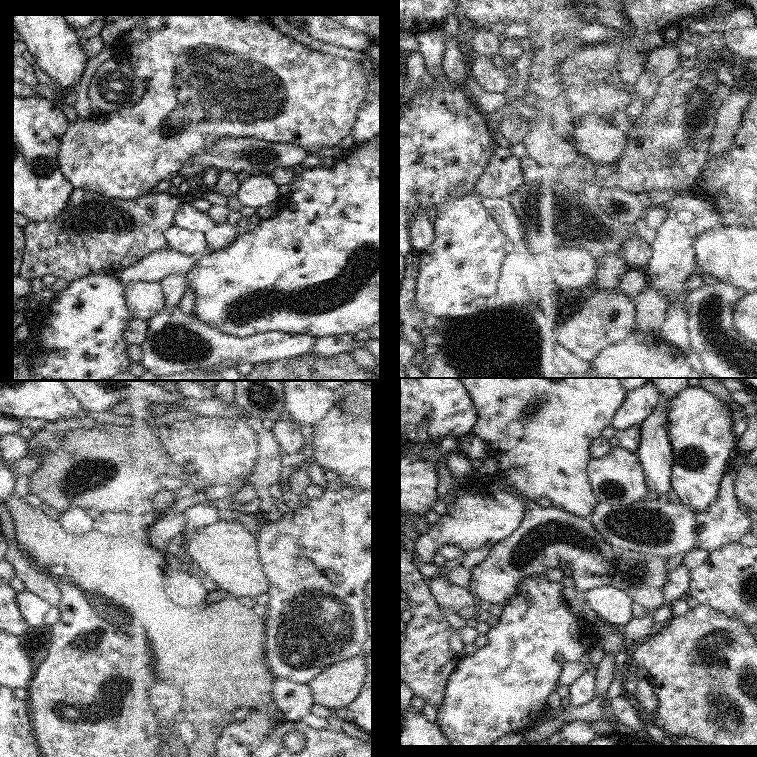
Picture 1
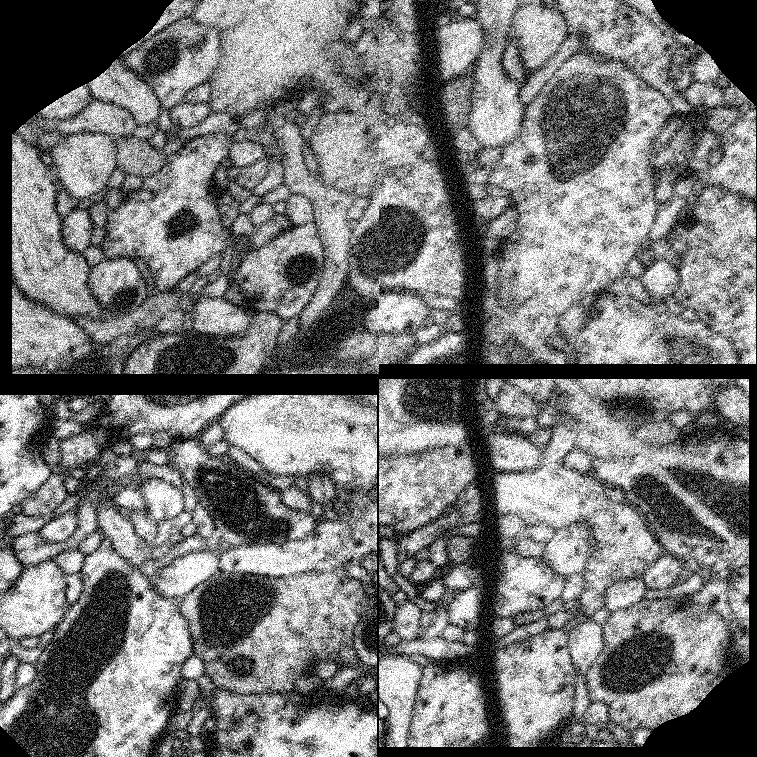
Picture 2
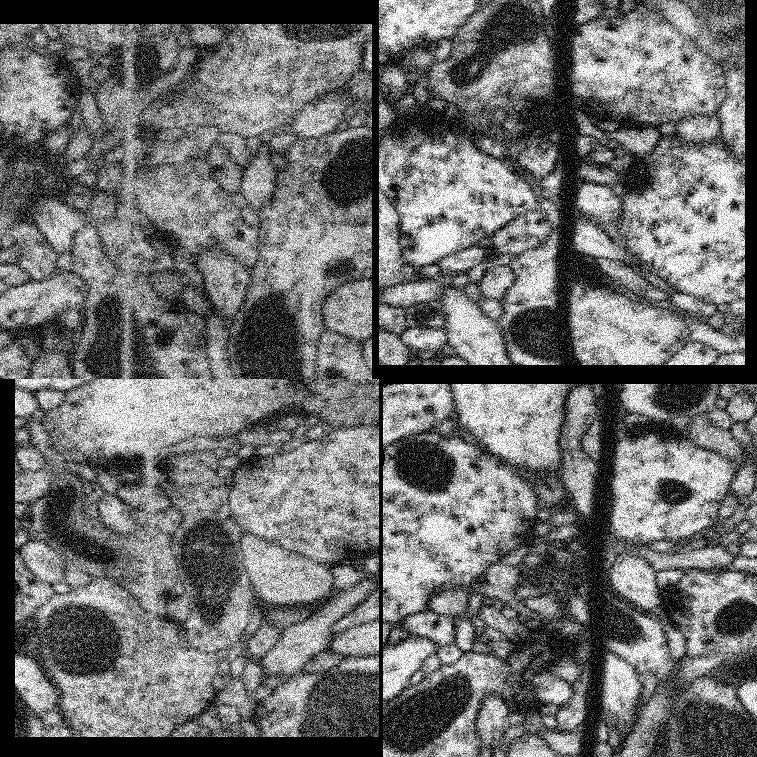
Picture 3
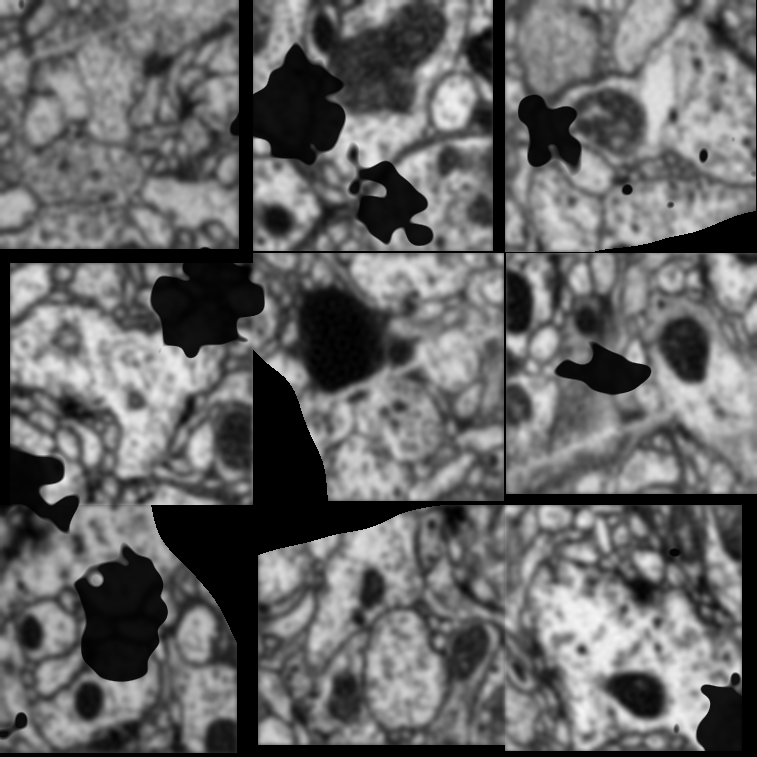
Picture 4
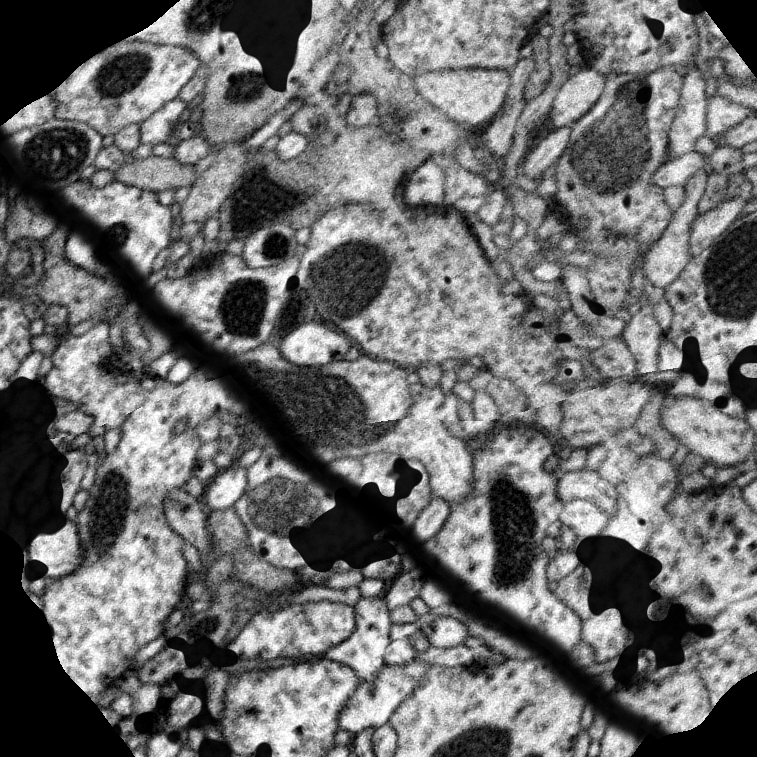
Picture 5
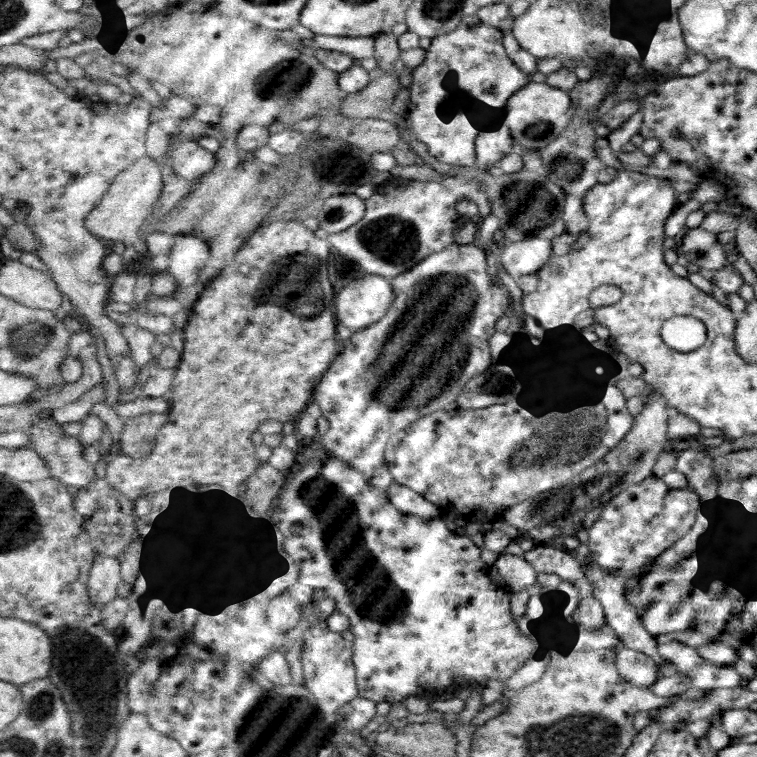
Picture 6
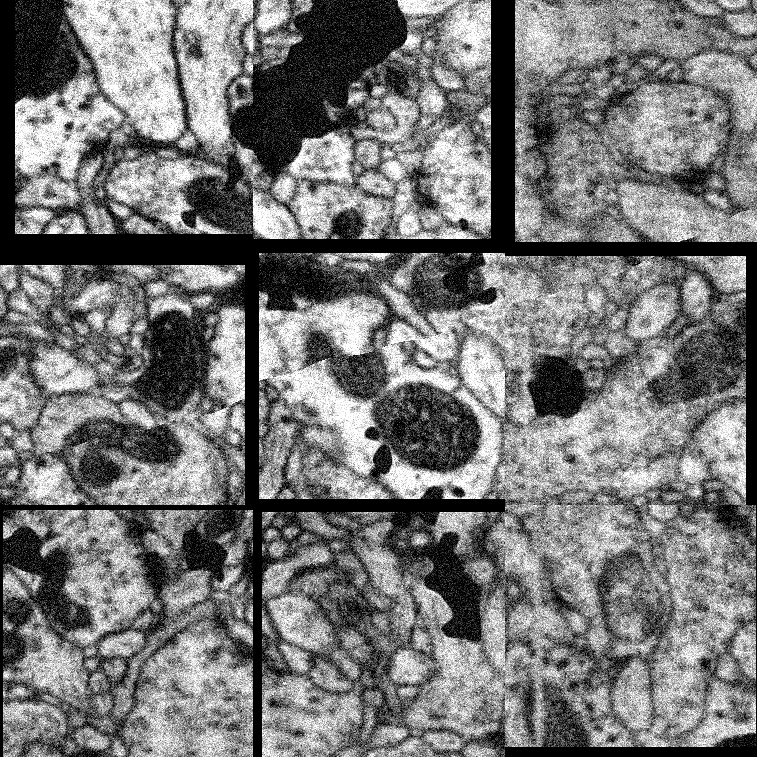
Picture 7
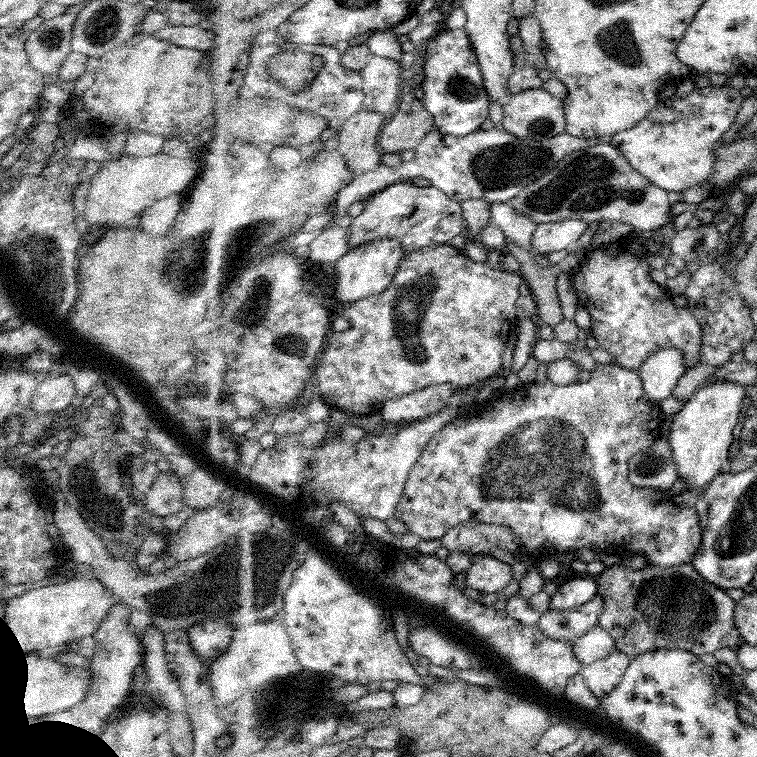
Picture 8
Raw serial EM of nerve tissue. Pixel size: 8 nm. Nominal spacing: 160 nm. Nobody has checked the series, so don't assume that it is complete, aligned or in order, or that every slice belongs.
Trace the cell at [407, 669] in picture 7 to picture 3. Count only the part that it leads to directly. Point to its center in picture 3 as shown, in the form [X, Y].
[22, 307]

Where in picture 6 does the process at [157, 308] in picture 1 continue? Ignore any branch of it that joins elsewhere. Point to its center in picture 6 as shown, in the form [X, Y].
[635, 668]

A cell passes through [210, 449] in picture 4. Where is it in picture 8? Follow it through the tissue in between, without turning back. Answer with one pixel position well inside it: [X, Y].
[551, 237]

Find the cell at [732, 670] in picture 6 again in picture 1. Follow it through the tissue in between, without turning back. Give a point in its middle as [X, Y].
[155, 267]

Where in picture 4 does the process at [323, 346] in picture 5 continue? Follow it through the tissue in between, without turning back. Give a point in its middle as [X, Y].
[452, 103]

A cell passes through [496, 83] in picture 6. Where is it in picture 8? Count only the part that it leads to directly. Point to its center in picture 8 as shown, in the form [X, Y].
[451, 89]

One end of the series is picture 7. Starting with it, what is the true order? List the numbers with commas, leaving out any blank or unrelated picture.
7, 2, 3, 5, 6, 4, 1, 8

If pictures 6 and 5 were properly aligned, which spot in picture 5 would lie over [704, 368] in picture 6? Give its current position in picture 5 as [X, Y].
[144, 550]

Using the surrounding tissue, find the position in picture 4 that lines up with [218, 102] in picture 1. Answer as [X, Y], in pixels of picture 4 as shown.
[492, 739]

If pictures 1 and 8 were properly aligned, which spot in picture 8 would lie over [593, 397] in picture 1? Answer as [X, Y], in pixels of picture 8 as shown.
[561, 34]

